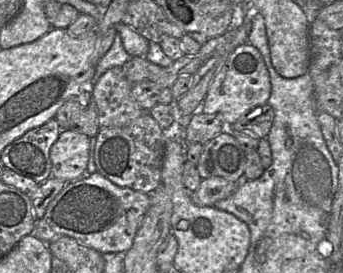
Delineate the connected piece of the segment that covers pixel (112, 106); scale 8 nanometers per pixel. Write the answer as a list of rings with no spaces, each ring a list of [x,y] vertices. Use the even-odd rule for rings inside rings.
[[[116,66],[108,69],[93,85],[91,95],[96,103],[97,122],[102,127],[126,127],[145,112],[132,96],[133,83],[128,81],[122,67]]]

